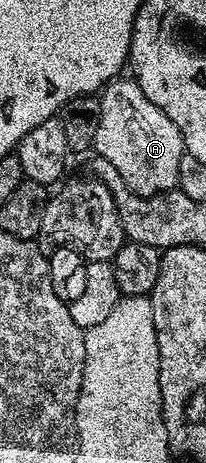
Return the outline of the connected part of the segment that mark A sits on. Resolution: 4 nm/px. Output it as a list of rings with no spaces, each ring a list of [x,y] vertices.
[[[114,78],[100,93],[101,117],[93,148],[102,160],[119,170],[119,178],[140,196],[156,196],[177,188],[179,162],[187,155],[179,126],[143,94],[132,78]]]

